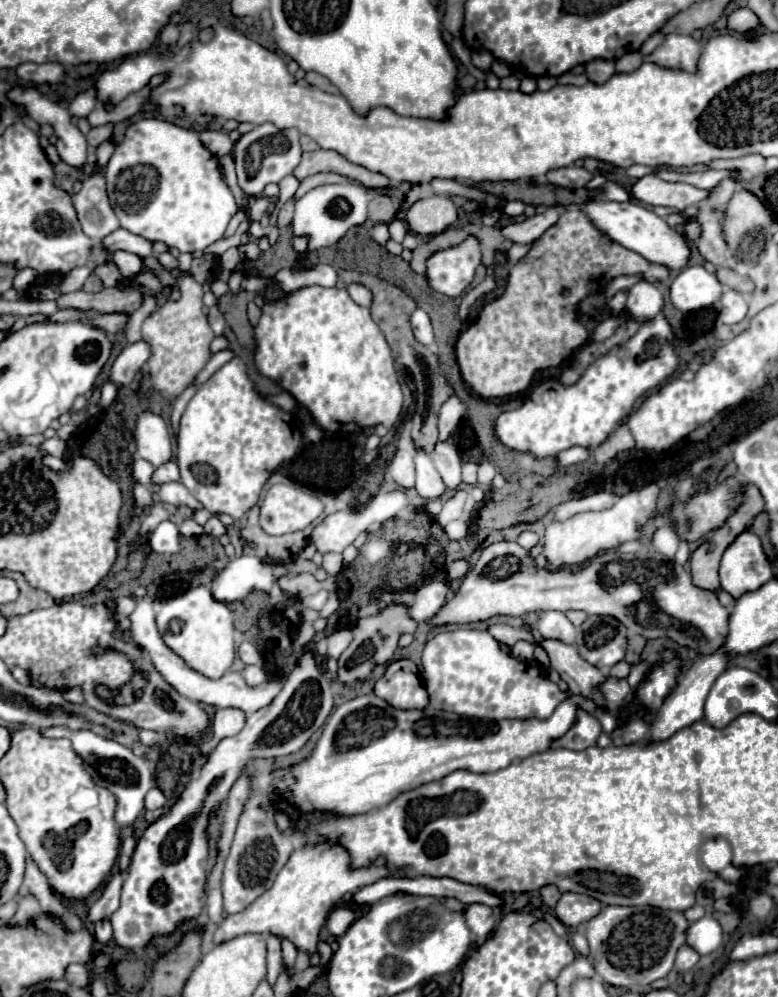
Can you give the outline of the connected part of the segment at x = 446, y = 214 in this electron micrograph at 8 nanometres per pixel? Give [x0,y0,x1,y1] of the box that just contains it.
[406,196,458,236]

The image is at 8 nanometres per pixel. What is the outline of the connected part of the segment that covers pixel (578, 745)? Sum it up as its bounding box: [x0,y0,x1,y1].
[550,708,602,750]

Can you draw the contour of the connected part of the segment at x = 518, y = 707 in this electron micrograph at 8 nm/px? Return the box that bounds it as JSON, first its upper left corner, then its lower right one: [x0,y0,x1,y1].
[422,630,570,720]

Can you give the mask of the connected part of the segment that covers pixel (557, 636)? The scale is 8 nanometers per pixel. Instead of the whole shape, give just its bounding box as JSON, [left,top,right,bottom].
[538,610,576,644]

